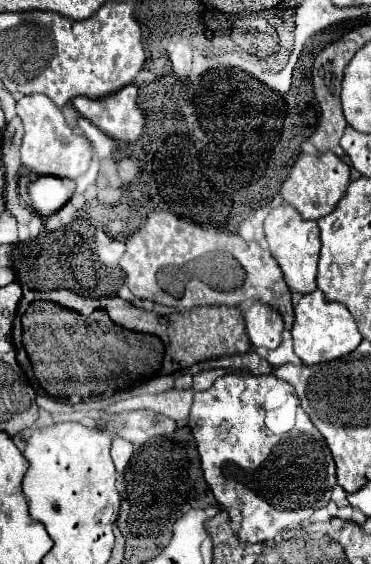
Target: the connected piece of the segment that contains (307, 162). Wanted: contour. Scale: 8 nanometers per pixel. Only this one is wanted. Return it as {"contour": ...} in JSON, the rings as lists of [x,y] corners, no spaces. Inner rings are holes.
{"contour":[[[301,153],[299,159],[295,161],[287,181],[281,187],[281,197],[291,207],[295,207],[305,219],[317,221],[335,209],[335,205],[347,191],[349,175],[351,175],[349,165],[343,163],[335,153],[319,153],[319,155]]]}

